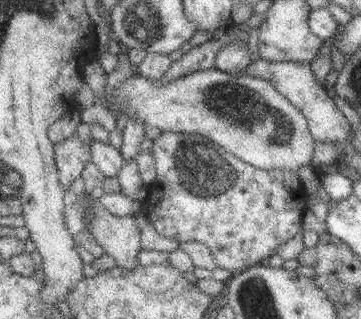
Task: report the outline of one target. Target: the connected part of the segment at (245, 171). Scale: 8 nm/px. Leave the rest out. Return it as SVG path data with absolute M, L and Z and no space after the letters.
M162 131L156 134L152 134L152 149L148 154L154 160L155 164L155 180L153 183L146 185L147 198L143 202L144 211L148 222L154 227L154 230L162 236L174 240L174 242L201 242L208 248L209 253L214 258L215 266L217 268L223 268L228 272L235 274L246 270L252 265L264 263L269 256L273 254L273 250L283 242L286 242L289 238L294 238L296 232L299 231L301 226L301 218L306 210L306 202L308 199L307 193L303 190L302 182L295 171L283 171L278 169L264 170L254 168L250 164L244 164L242 160L234 158L230 152L222 148L219 144L208 140L205 136L196 133L177 133L170 131Z

